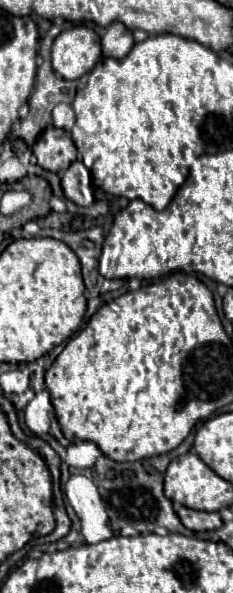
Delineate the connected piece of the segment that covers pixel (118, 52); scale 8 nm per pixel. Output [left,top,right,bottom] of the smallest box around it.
[101,23,133,59]

